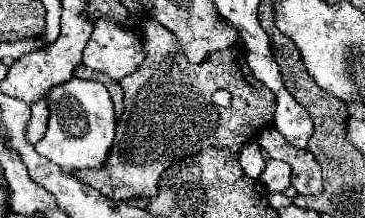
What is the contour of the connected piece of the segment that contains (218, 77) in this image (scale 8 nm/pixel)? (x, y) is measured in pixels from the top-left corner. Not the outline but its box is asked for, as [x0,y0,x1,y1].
[78,20,276,200]

